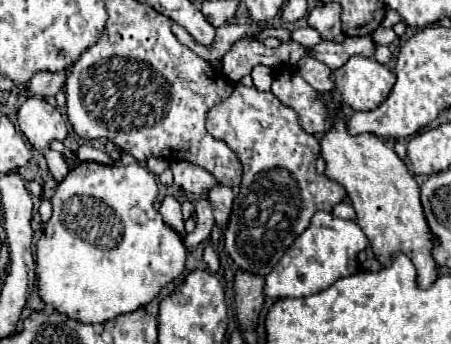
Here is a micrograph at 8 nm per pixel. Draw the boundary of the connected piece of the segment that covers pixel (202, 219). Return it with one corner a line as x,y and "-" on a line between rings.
199,199
195,203
195,215
197,215
197,227
193,233
189,233
184,238
184,245
190,252
194,251
197,245
201,245
209,237
213,225
215,225
213,209
211,209
211,203
207,199

